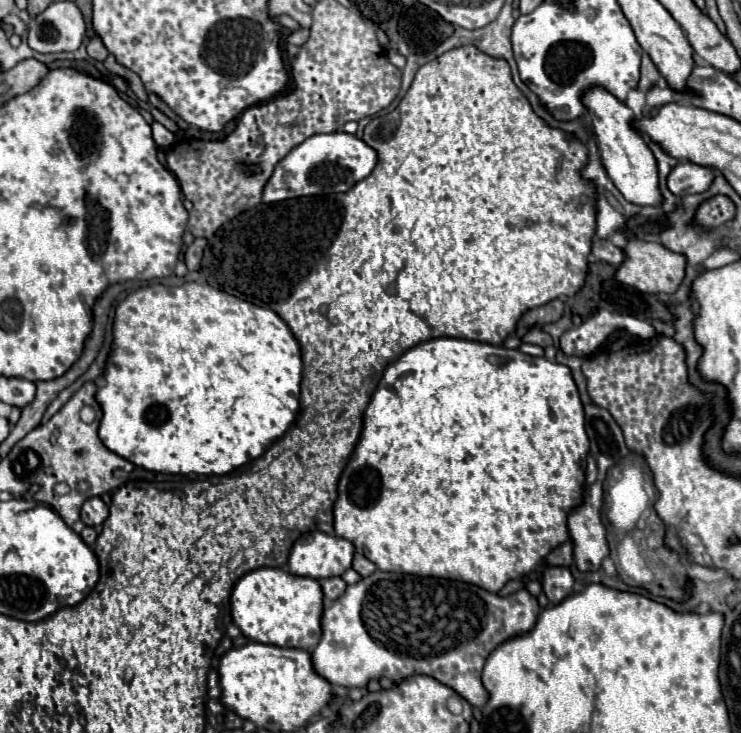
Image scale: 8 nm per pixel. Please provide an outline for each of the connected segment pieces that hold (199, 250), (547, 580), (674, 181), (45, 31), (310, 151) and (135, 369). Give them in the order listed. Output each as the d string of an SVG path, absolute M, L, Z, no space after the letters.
M195 239L195 241L187 247L187 251L185 251L185 263L187 263L189 271L199 271L199 269L201 269L203 249L205 249L205 241L203 241L203 239Z
M545 567L543 569L543 579L541 579L543 591L551 603L561 603L575 585L575 579L567 567Z
M681 161L669 175L667 185L675 195L703 193L713 183L715 173L711 167L701 167L691 161Z
M53 1L43 13L29 21L27 45L37 53L59 53L79 49L85 21L75 3Z
M335 131L335 133L321 133L305 139L301 145L297 145L285 159L279 161L277 169L273 171L269 183L263 191L263 201L285 201L295 197L307 197L307 195L321 195L321 193L345 193L355 183L365 179L377 163L377 151L369 147L363 139L351 133Z
M159 283L147 285L143 289L133 291L125 301L117 305L115 313L115 325L113 325L113 353L107 361L107 369L103 375L105 385L97 391L97 401L101 403L103 417L99 425L99 439L109 447L113 453L121 455L123 459L129 459L137 467L143 467L147 471L157 473L173 473L173 475L225 475L247 461L253 461L265 453L265 449L277 441L295 419L295 413L299 409L299 397L301 397L301 379L303 379L303 359L301 359L301 347L291 333L289 325L271 309L257 307L249 301L237 299L225 291L213 289L211 285L201 283L185 283L181 287L165 287Z

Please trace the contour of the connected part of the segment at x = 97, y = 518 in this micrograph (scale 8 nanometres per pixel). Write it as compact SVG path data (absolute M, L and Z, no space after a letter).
M99 497L87 499L81 509L81 521L89 527L101 527L101 523L107 519L107 515L109 515L109 509Z

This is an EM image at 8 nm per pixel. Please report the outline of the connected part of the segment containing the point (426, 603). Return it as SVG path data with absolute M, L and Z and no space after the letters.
M377 569L373 575L363 577L355 585L347 585L345 593L323 609L323 633L317 647L311 651L311 661L315 673L331 685L365 687L371 679L389 677L391 681L401 681L413 673L421 673L455 689L471 705L481 707L489 699L489 693L481 683L481 667L489 657L489 651L493 651L497 643L503 643L513 635L521 635L521 631L529 631L529 627L537 621L539 611L541 607L537 599L527 589L499 597L477 585L461 581L385 573Z

